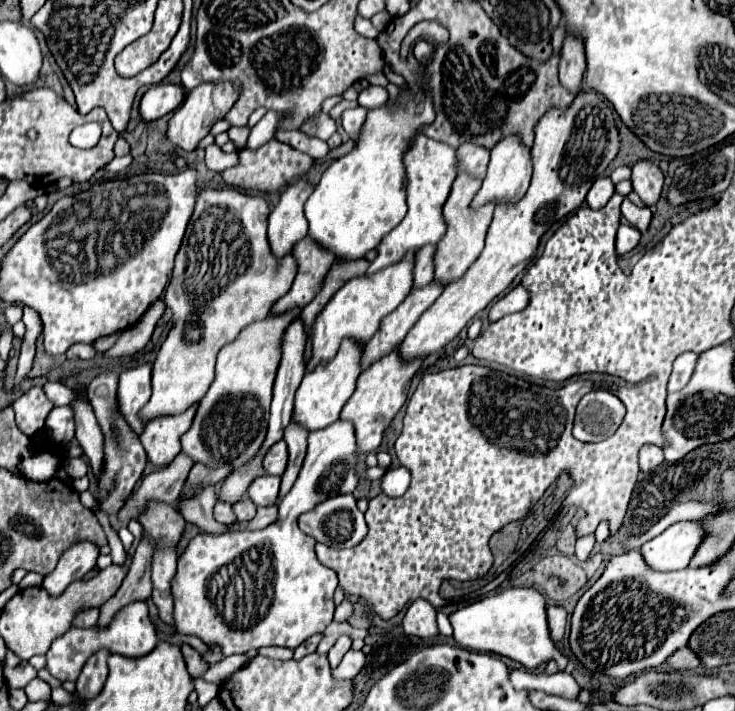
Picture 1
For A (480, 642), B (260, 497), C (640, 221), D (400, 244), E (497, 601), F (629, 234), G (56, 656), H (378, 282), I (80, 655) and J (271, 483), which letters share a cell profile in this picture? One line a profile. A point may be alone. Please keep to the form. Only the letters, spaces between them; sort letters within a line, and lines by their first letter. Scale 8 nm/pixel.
A E
B J
C
D
F
G I
H

